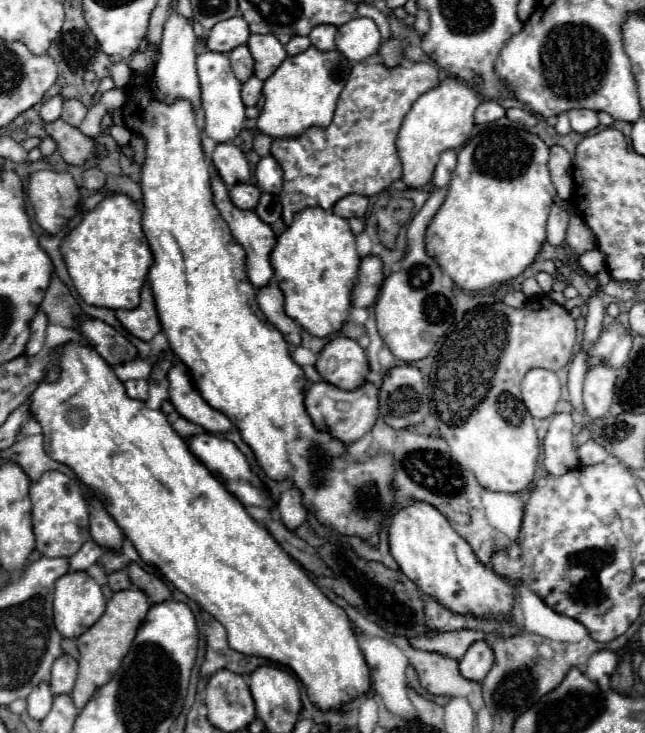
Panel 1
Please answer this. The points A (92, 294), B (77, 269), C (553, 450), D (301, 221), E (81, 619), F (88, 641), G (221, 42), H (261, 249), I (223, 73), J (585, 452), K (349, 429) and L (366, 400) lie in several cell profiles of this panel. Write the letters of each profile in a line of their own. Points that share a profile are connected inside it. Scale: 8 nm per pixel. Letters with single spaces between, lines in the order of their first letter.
A B
C
D
E
F
G
H
I
J
K L

